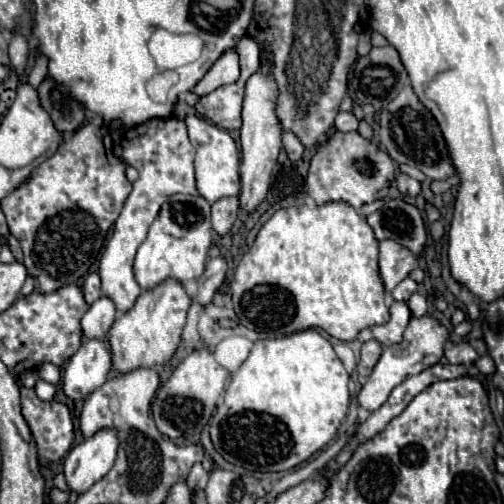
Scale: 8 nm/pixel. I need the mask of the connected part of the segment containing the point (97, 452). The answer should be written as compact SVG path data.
M100 430L92 438L74 446L64 458L64 478L72 492L84 494L112 468L118 450L114 430Z

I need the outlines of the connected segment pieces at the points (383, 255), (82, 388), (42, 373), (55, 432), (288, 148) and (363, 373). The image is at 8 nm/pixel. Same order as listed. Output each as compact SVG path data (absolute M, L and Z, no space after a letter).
M396 240L380 242L380 276L386 292L392 292L394 286L400 284L416 266L418 258L408 248L402 248L402 244Z
M84 340L68 360L62 376L62 392L70 400L84 400L110 376L110 348L106 340Z
M46 362L46 364L40 364L40 366L38 366L38 376L40 376L42 380L50 382L50 384L58 384L58 380L60 380L60 370L58 370L58 366Z
M20 388L20 398L22 414L38 444L38 456L48 462L60 460L74 440L70 410L59 401L40 400L32 388Z
M284 132L282 134L282 150L286 152L286 156L288 156L290 162L296 162L296 160L302 158L304 146L300 144L300 140L292 132Z
M368 340L362 344L362 352L360 352L360 362L358 362L358 376L368 378L374 364L378 362L378 356L382 352L382 346L376 340Z

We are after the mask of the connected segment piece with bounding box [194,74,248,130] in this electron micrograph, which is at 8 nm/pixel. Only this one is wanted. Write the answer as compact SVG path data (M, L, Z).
M248 76L224 88L218 88L196 102L196 112L224 130L234 130L242 126L242 92Z

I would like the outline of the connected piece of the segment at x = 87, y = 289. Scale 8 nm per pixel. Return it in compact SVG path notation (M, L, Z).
M90 274L82 286L82 292L84 292L84 300L86 304L94 304L98 298L100 298L100 276L98 274Z

